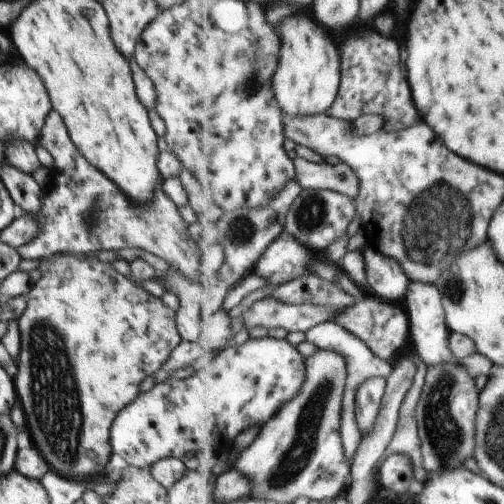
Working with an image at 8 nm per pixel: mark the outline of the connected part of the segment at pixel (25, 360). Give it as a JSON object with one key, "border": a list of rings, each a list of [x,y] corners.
{"border":[[[60,253],[43,258],[38,270],[40,276],[32,284],[31,290],[27,294],[28,304],[26,304],[26,310],[22,312],[22,316],[17,320],[20,336],[22,336],[22,348],[17,360],[18,373],[13,378],[13,382],[18,402],[22,405],[28,434],[31,437],[32,444],[42,454],[42,458],[62,478],[86,482],[86,480],[98,478],[104,473],[104,469],[113,453],[111,428],[117,415],[141,394],[141,386],[144,380],[152,377],[154,372],[161,369],[161,366],[168,360],[170,353],[184,338],[182,338],[182,334],[176,326],[175,314],[177,311],[166,306],[161,298],[156,298],[143,288],[134,286],[128,278],[116,271],[109,262],[102,262],[96,256],[86,258],[86,256],[79,254]]]}

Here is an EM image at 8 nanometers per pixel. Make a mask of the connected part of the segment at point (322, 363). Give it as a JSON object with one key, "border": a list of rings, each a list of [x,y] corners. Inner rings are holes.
{"border":[[[320,349],[307,360],[307,379],[301,395],[287,402],[277,417],[264,425],[264,434],[237,456],[233,467],[253,480],[252,497],[292,503],[294,498],[304,496],[321,502],[348,493],[354,478],[343,438],[348,385],[349,362],[342,353]]]}

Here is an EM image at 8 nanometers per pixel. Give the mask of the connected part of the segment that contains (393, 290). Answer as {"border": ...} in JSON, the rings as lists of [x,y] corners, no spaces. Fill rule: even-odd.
{"border":[[[369,244],[363,252],[368,264],[368,282],[373,294],[391,303],[405,305],[412,284],[410,276],[400,262],[378,252]]]}

